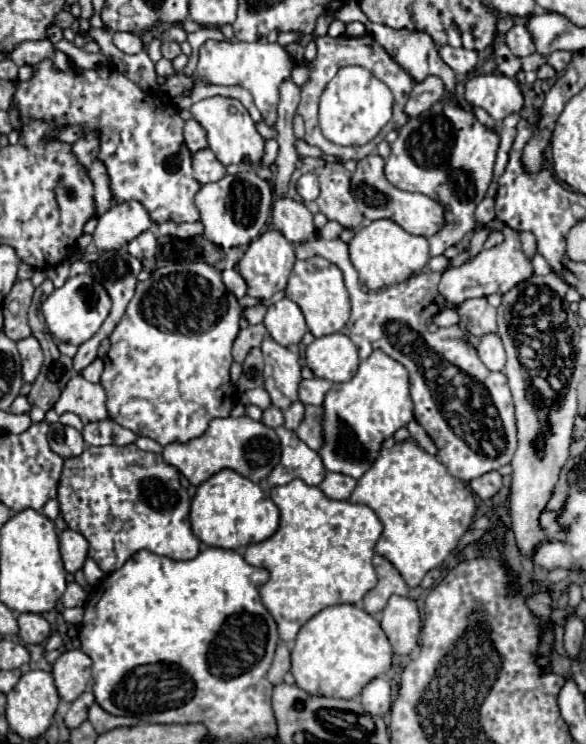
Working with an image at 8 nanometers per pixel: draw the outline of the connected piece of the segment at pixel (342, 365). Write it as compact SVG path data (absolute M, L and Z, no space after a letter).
M341 332L315 338L305 350L305 362L317 378L325 378L329 382L351 380L359 366L355 344Z

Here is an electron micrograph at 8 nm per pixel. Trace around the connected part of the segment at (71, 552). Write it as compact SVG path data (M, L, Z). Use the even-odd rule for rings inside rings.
M63 530L59 534L59 542L61 542L61 556L63 556L63 564L65 570L75 574L77 570L83 568L85 560L87 560L87 540L73 530Z

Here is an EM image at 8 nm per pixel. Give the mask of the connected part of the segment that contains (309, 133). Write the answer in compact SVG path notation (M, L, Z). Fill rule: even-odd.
M367 32L359 38L351 38L347 34L341 34L337 38L331 38L329 34L325 36L315 36L315 44L317 44L317 58L307 66L309 68L309 80L305 82L305 86L301 88L301 102L299 102L299 108L297 108L297 114L303 116L305 120L305 140L311 144L311 146L317 146L323 154L329 154L329 156L335 156L335 158L341 158L343 162L347 160L361 160L365 156L369 156L371 152L375 152L377 145L383 139L383 136L393 130L393 128L401 128L405 122L407 122L407 116L403 116L403 104L407 102L407 96L413 88L413 80L411 76L407 76L407 72L403 72L403 68L399 68L399 64L395 64L395 60L391 60L391 56L387 56L385 48L381 44L375 42L375 38ZM343 66L361 66L361 68L367 68L377 80L381 80L383 84L389 86L389 90L393 92L393 118L391 122L383 128L383 132L378 135L376 141L369 142L363 146L337 146L337 144L331 144L323 134L321 134L321 128L317 124L317 108L319 108L319 98L321 98L321 92L323 88L327 86L327 82L337 74L339 68Z

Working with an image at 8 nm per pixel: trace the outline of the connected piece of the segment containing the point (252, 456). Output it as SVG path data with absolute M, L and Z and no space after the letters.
M249 416L215 418L209 422L209 428L205 430L203 436L193 438L187 444L173 442L163 448L163 458L167 460L167 464L175 466L195 486L199 486L203 480L207 480L209 476L223 468L231 468L241 476L251 478L253 482L261 482L279 464L279 456L281 448L275 430L265 426L263 422L251 420Z

